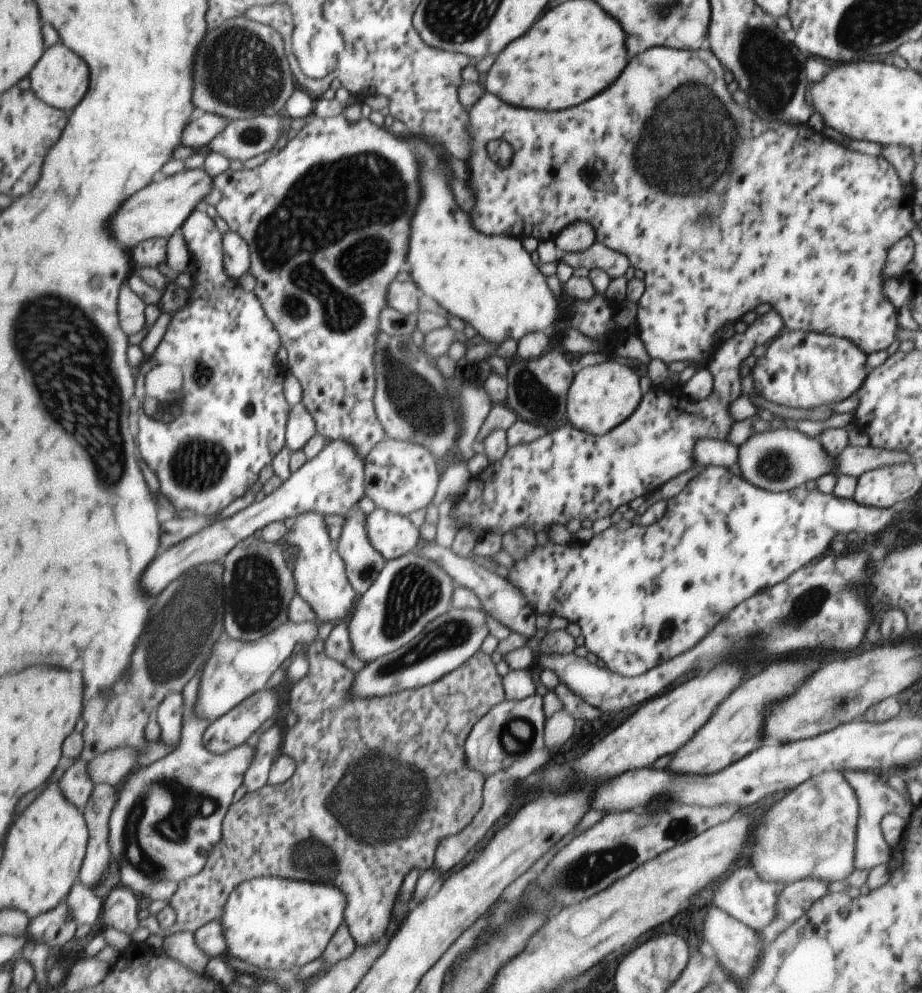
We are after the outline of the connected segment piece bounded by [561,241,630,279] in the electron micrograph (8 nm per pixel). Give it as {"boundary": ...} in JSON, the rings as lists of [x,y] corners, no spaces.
{"boundary":[[[597,241],[581,252],[562,253],[561,260],[574,269],[581,267],[587,268],[587,270],[598,268],[605,272],[610,279],[623,276],[627,267],[630,266],[628,257]]]}

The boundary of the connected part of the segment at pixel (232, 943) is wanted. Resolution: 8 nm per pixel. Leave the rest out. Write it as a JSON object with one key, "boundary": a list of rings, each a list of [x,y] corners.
{"boundary":[[[256,877],[245,881],[229,897],[221,918],[229,945],[228,957],[236,957],[266,971],[293,971],[323,956],[345,920],[348,896],[333,883],[285,877]]]}

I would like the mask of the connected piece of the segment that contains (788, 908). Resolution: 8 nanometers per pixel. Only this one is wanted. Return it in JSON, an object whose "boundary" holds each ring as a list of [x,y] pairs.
{"boundary":[[[807,877],[786,884],[779,892],[776,900],[776,918],[783,922],[796,921],[806,913],[806,910],[827,893],[829,882]]]}

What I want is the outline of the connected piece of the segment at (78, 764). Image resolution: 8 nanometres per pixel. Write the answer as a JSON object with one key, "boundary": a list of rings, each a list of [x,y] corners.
{"boundary":[[[83,759],[76,760],[60,779],[61,790],[77,808],[86,808],[97,786],[90,775],[88,764]]]}

